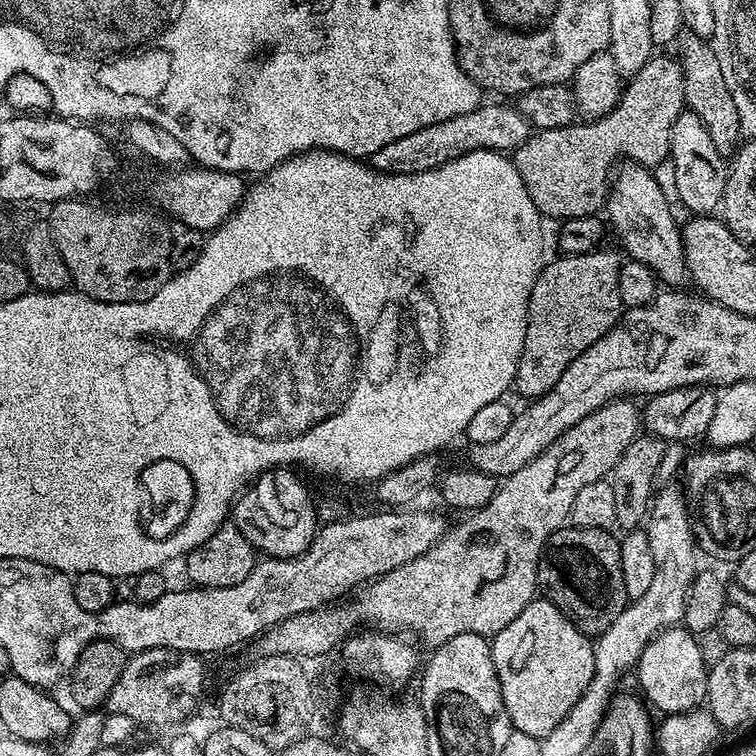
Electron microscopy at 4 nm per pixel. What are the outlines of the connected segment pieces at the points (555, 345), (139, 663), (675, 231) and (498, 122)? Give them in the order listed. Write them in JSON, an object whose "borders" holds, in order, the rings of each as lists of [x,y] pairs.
{"borders":[[[[595,249],[591,252],[573,253],[560,256],[550,264],[545,263],[538,278],[529,287],[526,304],[526,326],[522,328],[520,349],[517,357],[516,376],[513,380],[515,391],[533,400],[549,392],[558,378],[578,356],[584,353],[619,320],[624,305],[620,298],[620,258],[621,255],[612,250]]],[[[152,648],[149,652],[136,654],[125,663],[121,676],[118,677],[118,682],[114,682],[114,690],[110,690],[108,695],[107,711],[114,716],[125,716],[132,720],[133,725],[140,724],[157,724],[158,727],[164,728],[167,724],[180,724],[187,716],[192,716],[196,712],[196,707],[200,704],[200,699],[204,696],[204,687],[208,684],[208,668],[204,665],[205,657],[194,652],[171,652],[169,648]]],[[[651,171],[641,173],[641,176],[628,176],[625,180],[615,181],[610,192],[611,199],[606,204],[607,223],[612,224],[625,250],[623,253],[638,261],[639,265],[651,267],[661,285],[668,288],[687,287],[690,277],[684,256],[683,233],[672,214],[673,201],[670,196],[668,201],[663,186],[652,177]]],[[[508,102],[496,103],[500,104],[481,103],[480,107],[466,114],[446,118],[446,122],[434,122],[434,126],[426,126],[422,130],[414,130],[414,134],[406,134],[406,138],[394,138],[394,142],[386,142],[382,150],[372,155],[370,163],[380,172],[422,174],[446,162],[454,162],[454,158],[462,158],[462,154],[470,154],[474,150],[490,148],[493,152],[511,153],[526,143],[530,125],[519,107],[512,105],[511,108]]]]}

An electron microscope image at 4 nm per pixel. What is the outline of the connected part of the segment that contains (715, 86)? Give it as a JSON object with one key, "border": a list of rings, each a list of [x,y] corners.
{"border":[[[687,30],[680,32],[679,44],[678,59],[680,68],[684,72],[684,103],[687,111],[698,114],[698,118],[702,118],[702,126],[706,126],[710,134],[710,142],[718,146],[718,150],[724,157],[731,157],[742,140],[740,118],[738,109],[734,106],[734,100],[726,88],[718,54],[714,54],[711,43],[706,42],[705,37],[696,36]]]}

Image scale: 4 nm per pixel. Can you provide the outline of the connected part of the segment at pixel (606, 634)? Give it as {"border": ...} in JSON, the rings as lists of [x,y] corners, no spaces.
{"border":[[[667,486],[659,489],[653,495],[650,505],[650,511],[646,517],[646,531],[650,538],[650,554],[654,554],[654,579],[650,581],[646,594],[635,597],[622,610],[622,614],[618,614],[618,618],[614,618],[614,622],[610,622],[610,626],[601,632],[595,641],[596,649],[596,669],[594,670],[594,678],[596,684],[617,684],[621,683],[620,675],[624,671],[635,669],[637,660],[640,659],[642,650],[646,650],[646,646],[660,632],[679,625],[684,616],[684,600],[688,597],[688,588],[692,585],[692,579],[695,578],[698,565],[696,565],[696,544],[698,548],[698,540],[692,537],[692,524],[688,521],[690,509],[688,501],[684,499],[684,493],[679,487]]]}

